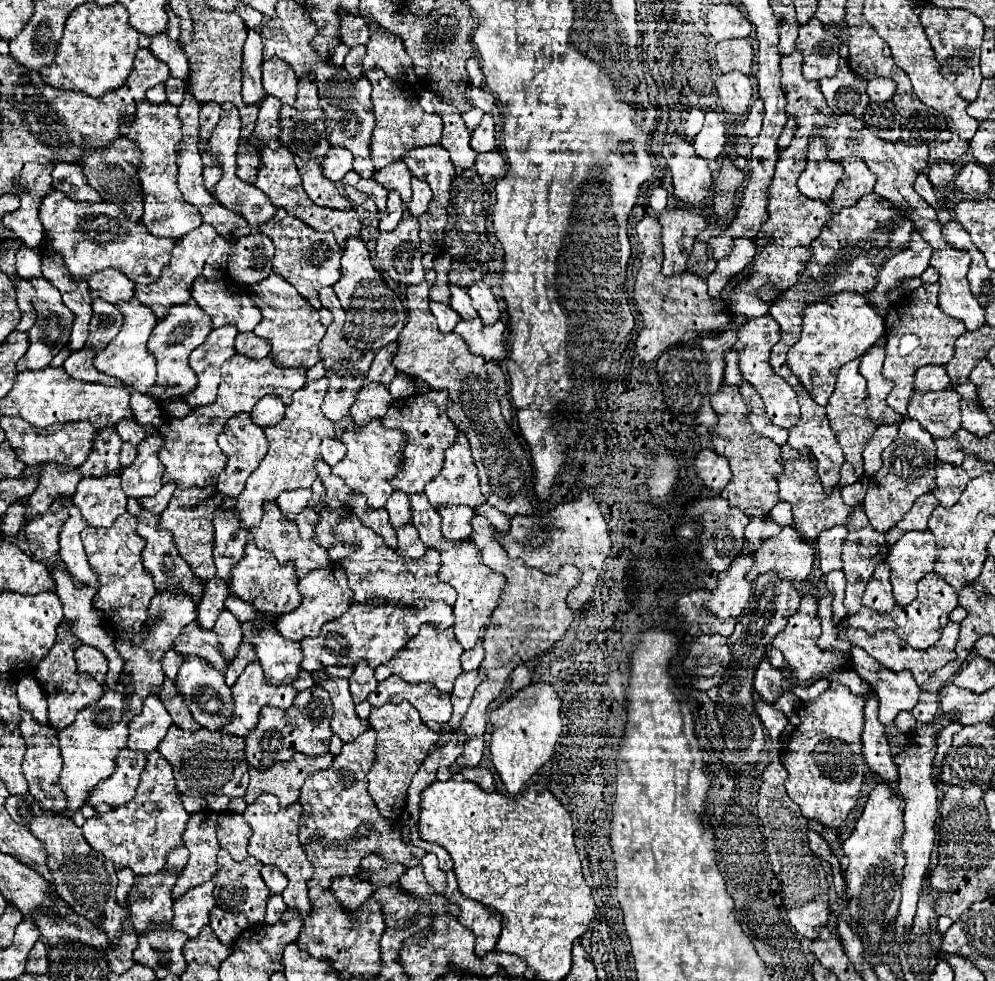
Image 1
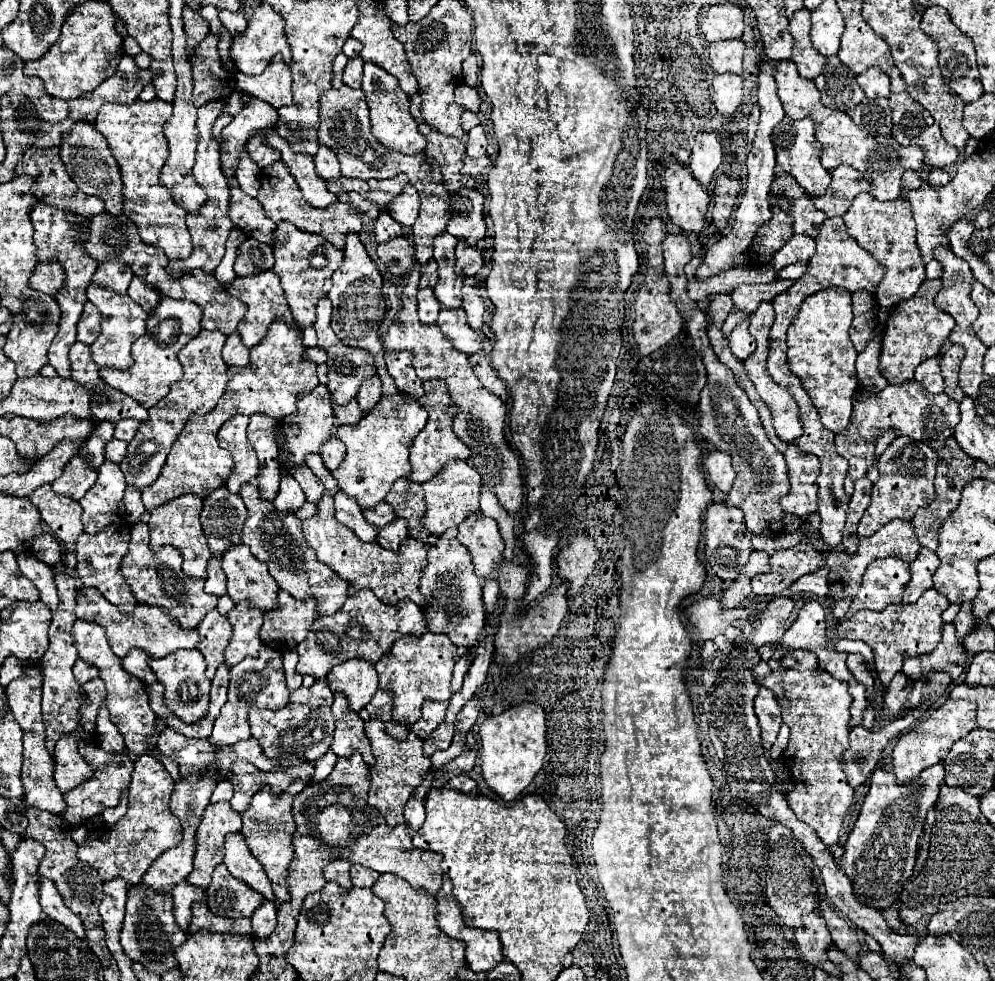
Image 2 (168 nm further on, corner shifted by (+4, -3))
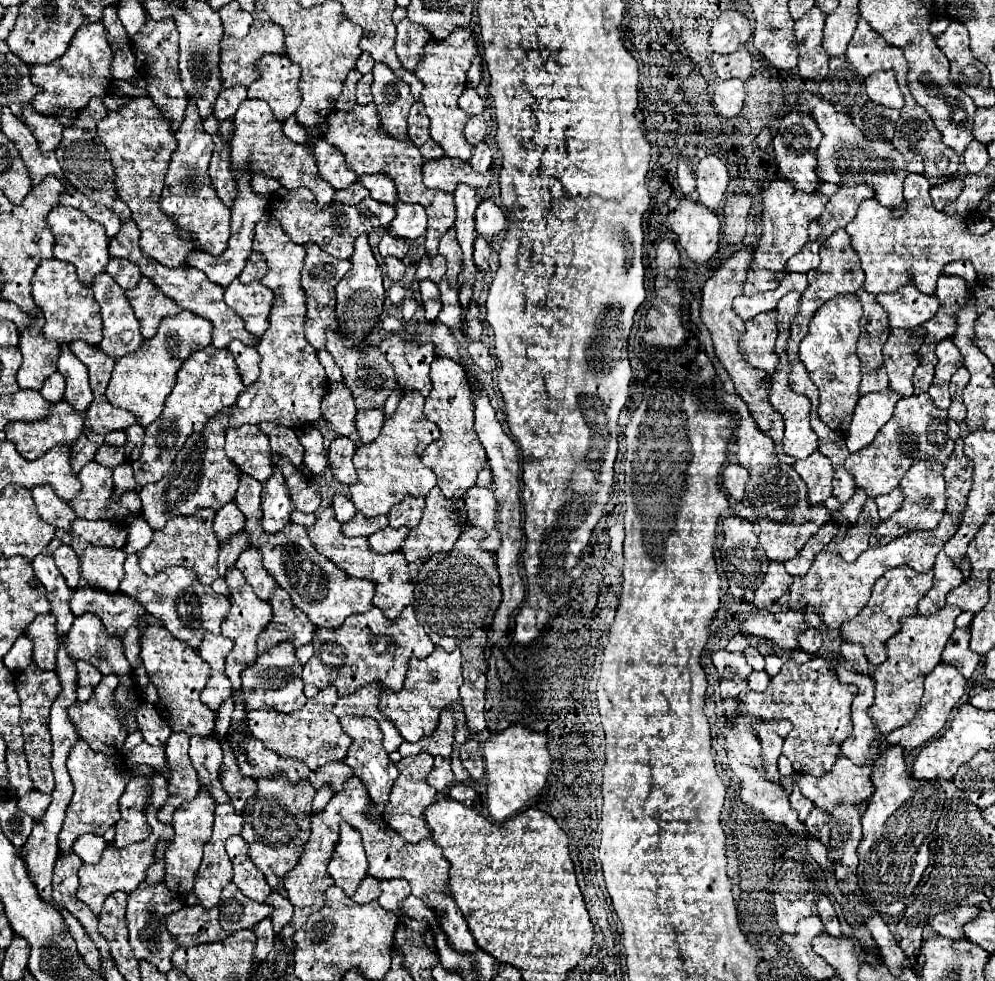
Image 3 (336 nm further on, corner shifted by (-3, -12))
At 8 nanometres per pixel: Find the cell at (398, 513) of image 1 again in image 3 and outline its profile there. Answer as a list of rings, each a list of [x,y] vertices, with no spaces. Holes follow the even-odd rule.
[[[357,513],[349,523],[341,525],[341,531],[347,535],[347,537],[357,537],[357,535],[373,535],[375,531],[387,527],[389,521],[387,521],[387,515],[379,515],[375,517],[373,521],[367,521],[367,517],[363,513]]]

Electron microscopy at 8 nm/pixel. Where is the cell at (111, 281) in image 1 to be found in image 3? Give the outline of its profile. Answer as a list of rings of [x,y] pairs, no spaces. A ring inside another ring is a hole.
[[[111,259],[107,265],[107,273],[119,283],[121,289],[129,291],[137,285],[137,281],[141,279],[139,275],[139,267],[127,259]]]

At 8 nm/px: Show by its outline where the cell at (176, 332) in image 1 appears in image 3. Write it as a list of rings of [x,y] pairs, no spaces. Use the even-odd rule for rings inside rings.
[[[181,311],[173,317],[165,317],[165,321],[161,321],[155,337],[145,339],[137,351],[117,359],[113,373],[111,373],[111,381],[105,391],[107,399],[115,407],[131,411],[139,419],[139,423],[143,427],[147,427],[163,413],[165,399],[175,385],[175,375],[177,375],[179,367],[183,365],[183,361],[193,351],[199,351],[199,349],[211,345],[211,331],[213,331],[211,321],[199,317],[191,311]]]

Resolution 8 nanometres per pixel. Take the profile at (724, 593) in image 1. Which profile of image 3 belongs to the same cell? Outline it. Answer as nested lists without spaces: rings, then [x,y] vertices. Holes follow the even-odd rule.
[[[771,561],[769,571],[765,575],[765,581],[763,581],[761,589],[755,591],[755,599],[751,601],[753,607],[767,609],[785,589],[789,589],[791,581],[793,581],[793,577],[783,569],[783,563]]]

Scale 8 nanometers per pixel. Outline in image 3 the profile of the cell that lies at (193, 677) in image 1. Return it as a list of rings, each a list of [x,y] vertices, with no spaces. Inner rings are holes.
[[[151,625],[141,633],[141,661],[159,693],[159,703],[155,709],[161,713],[161,719],[171,727],[171,731],[209,735],[213,731],[215,715],[209,707],[205,707],[205,703],[201,703],[201,689],[205,689],[209,681],[209,665],[195,655],[189,645],[177,641],[159,625]]]

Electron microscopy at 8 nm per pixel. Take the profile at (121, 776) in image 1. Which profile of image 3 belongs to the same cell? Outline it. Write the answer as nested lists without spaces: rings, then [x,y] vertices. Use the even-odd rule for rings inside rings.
[[[81,739],[77,741],[77,745],[73,745],[73,749],[69,753],[67,769],[73,779],[75,791],[73,791],[69,809],[65,813],[63,829],[59,833],[59,849],[63,849],[63,851],[71,851],[71,845],[79,835],[83,835],[83,833],[103,835],[111,825],[115,825],[119,821],[119,817],[121,817],[119,797],[123,795],[123,791],[131,779],[131,769],[127,765],[127,759],[121,753],[117,757],[95,753]]]

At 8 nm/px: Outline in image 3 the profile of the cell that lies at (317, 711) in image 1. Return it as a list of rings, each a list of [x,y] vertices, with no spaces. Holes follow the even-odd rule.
[[[321,689],[315,697],[307,699],[303,709],[295,713],[277,713],[275,709],[257,709],[247,713],[247,725],[255,739],[261,739],[267,749],[277,753],[279,757],[297,757],[309,769],[319,769],[329,761],[343,761],[347,749],[351,745],[349,735],[341,729],[337,715],[333,713],[333,705],[337,701],[337,689]]]

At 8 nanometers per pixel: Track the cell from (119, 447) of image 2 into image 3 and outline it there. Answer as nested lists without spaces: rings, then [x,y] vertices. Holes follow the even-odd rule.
[[[101,445],[97,455],[95,455],[95,461],[109,467],[109,469],[115,469],[117,465],[125,463],[125,451],[123,447],[109,447],[109,445]]]

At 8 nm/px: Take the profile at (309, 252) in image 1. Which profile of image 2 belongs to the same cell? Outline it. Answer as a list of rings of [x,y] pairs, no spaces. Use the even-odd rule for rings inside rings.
[[[280,222],[276,228],[276,244],[274,244],[274,272],[280,276],[282,290],[286,294],[288,306],[292,310],[294,322],[304,330],[314,324],[316,320],[316,304],[320,298],[326,298],[328,290],[332,288],[332,272],[342,264],[344,252],[328,244],[318,234],[308,234],[294,228],[288,222]]]

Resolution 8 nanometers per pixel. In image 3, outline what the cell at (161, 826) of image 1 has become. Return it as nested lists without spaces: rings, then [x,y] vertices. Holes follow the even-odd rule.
[[[153,773],[149,777],[149,783],[151,783],[151,795],[149,795],[149,805],[145,807],[145,817],[151,825],[151,835],[145,839],[145,841],[139,841],[139,843],[131,843],[127,847],[115,847],[113,843],[107,843],[105,851],[103,851],[103,857],[97,865],[81,865],[79,869],[79,889],[77,889],[77,897],[91,907],[93,913],[101,913],[101,905],[105,901],[107,895],[111,895],[113,891],[125,891],[125,893],[133,893],[139,883],[145,879],[145,873],[147,869],[157,861],[155,853],[157,853],[157,843],[159,841],[165,841],[167,845],[171,845],[173,841],[173,827],[171,825],[165,825],[157,819],[157,813],[161,809],[161,805],[165,805],[165,801],[169,801],[169,791],[167,791],[167,779],[161,777],[159,773]]]

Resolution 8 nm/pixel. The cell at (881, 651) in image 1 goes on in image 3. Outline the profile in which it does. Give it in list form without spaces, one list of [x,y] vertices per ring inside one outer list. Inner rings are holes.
[[[955,629],[943,649],[941,661],[945,665],[953,665],[959,673],[969,679],[979,663],[979,655],[969,649],[969,629]]]

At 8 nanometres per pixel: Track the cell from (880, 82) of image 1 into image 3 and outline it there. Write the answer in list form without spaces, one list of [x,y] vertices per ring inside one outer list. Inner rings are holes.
[[[881,71],[865,79],[867,95],[871,101],[891,107],[891,109],[901,109],[903,107],[903,95],[899,91],[899,85],[895,81],[893,71]]]

